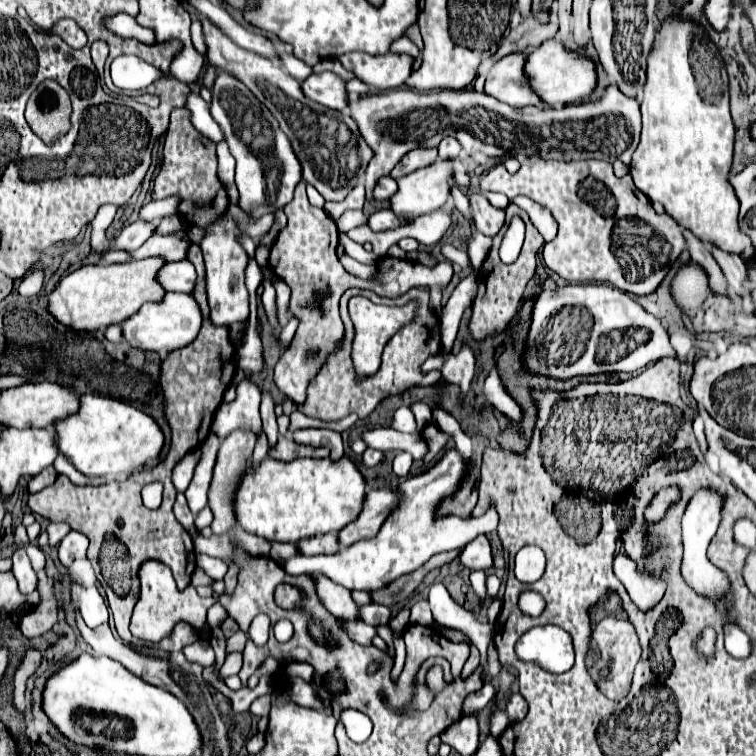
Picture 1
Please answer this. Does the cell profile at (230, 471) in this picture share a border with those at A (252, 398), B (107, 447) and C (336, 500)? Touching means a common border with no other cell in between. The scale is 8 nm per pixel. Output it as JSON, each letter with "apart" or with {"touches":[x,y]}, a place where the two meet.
{"A":{"touches":[239,428]},"B":"apart","C":{"touches":[233,496]}}

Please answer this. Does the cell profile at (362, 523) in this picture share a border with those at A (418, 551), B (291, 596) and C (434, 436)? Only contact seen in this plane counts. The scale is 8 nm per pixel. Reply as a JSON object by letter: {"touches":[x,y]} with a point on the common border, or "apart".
{"A":{"touches":[382,523]},"B":"apart","C":"apart"}

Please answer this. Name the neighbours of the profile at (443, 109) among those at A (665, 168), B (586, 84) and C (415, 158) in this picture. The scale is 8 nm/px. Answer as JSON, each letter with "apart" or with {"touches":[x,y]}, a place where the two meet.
{"A":{"touches":[640,132]},"B":{"touches":[564,105]},"C":{"touches":[405,154]}}

